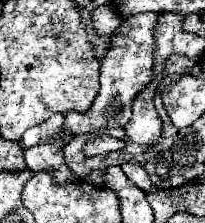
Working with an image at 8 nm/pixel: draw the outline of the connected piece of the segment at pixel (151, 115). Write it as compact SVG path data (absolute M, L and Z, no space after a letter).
M150 82L132 102L132 118L124 130L136 144L152 144L162 132L162 120L154 108L154 94L158 84L160 82Z

